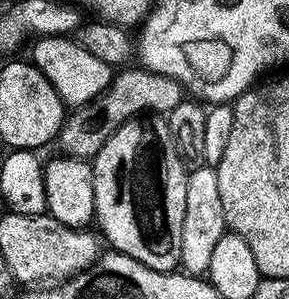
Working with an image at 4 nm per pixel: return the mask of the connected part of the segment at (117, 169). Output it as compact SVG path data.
M137 117L126 121L112 134L110 141L106 141L106 145L102 145L102 149L98 149L91 164L92 176L94 177L94 209L96 210L94 223L99 234L105 240L108 238L112 242L109 244L115 250L120 251L123 255L134 257L134 261L142 261L142 265L146 265L150 269L166 272L177 270L180 267L180 258L182 257L182 217L186 217L186 181L188 180L189 168L185 167L178 157L178 149L174 149L174 141L170 137L167 118Z

